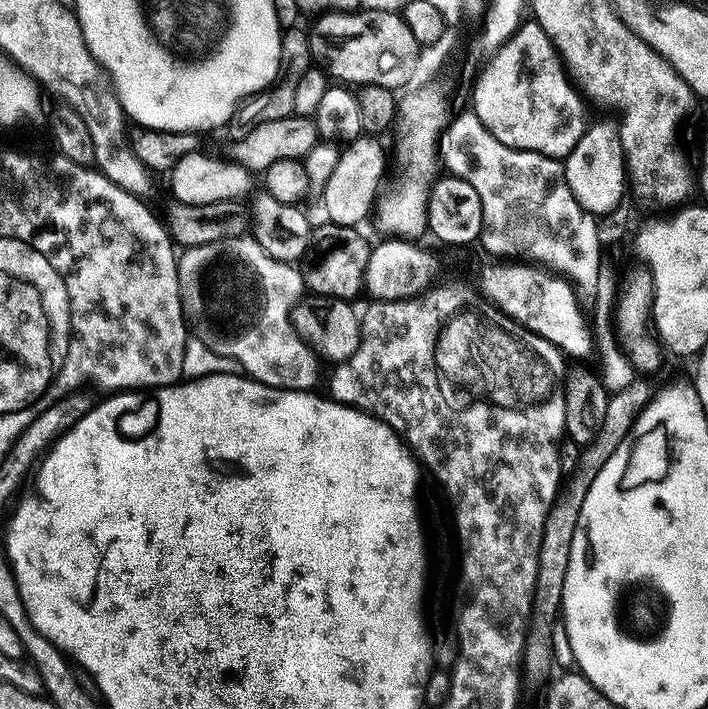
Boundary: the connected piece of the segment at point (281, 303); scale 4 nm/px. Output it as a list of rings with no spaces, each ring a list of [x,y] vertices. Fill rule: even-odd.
[[[279,260],[277,264],[272,264],[272,272],[276,272],[276,280],[280,280],[282,290],[276,288],[277,291],[272,292],[272,304],[268,304],[268,312],[264,312],[264,325],[252,332],[251,336],[244,335],[245,341],[236,340],[236,344],[232,344],[232,352],[236,352],[236,360],[244,367],[245,373],[259,384],[306,392],[317,387],[315,384],[320,376],[321,361],[308,344],[300,339],[292,325],[292,307],[306,292],[301,269],[293,265],[280,268],[282,263]]]

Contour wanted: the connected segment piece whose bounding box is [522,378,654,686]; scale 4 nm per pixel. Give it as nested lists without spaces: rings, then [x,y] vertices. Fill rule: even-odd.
[[[634,379],[630,382],[630,386],[609,395],[606,414],[602,417],[602,426],[598,430],[598,434],[594,434],[594,438],[589,444],[581,447],[577,465],[561,483],[546,514],[538,550],[538,574],[532,595],[532,617],[528,620],[528,630],[524,634],[522,680],[525,685],[547,685],[553,675],[552,639],[555,638],[556,632],[558,636],[558,617],[562,612],[560,606],[562,590],[566,582],[566,566],[570,566],[570,542],[574,542],[578,514],[582,514],[582,502],[586,502],[586,494],[590,490],[594,478],[598,478],[598,470],[602,470],[602,466],[606,466],[606,458],[610,458],[610,454],[614,454],[614,450],[618,450],[618,446],[622,446],[622,438],[626,438],[626,434],[632,428],[632,423],[636,421],[638,414],[654,395],[654,388],[651,388],[644,380],[647,379]]]

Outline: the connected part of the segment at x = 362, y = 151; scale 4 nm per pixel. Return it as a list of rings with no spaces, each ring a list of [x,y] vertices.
[[[361,134],[349,141],[340,153],[337,166],[320,193],[325,216],[331,223],[344,227],[359,227],[366,216],[371,215],[380,194],[386,168],[386,154],[375,135]]]

